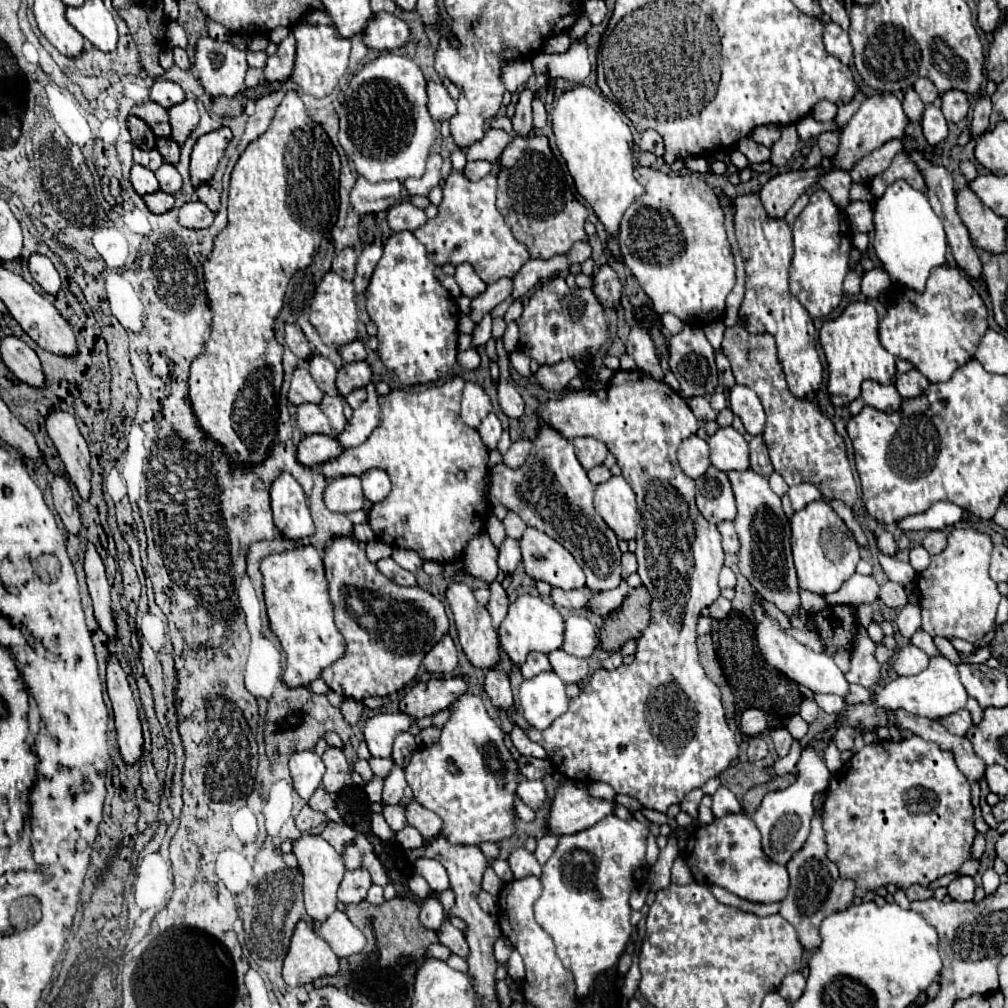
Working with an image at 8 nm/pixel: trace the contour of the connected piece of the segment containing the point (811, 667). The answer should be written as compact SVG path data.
M753 593L753 615L757 621L757 645L765 657L765 661L779 669L781 673L785 673L789 679L797 681L799 685L809 687L815 693L835 693L839 697L845 697L849 691L849 683L843 677L843 671L833 663L833 659L825 653L815 653L811 649L807 649L805 645L801 645L799 641L795 641L789 633L783 631L783 627L779 625L779 621L775 621L773 617L769 617L763 609L763 605L757 599L757 593Z

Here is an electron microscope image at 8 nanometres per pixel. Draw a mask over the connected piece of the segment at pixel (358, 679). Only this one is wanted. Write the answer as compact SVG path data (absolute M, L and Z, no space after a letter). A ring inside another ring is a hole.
M335 537L325 549L323 563L329 583L329 597L335 611L335 625L345 639L345 653L341 659L323 669L321 679L345 699L363 701L367 697L387 697L415 677L425 653L429 653L429 649L449 631L445 607L437 597L421 587L401 587L389 581L389 577L385 577L377 565L367 559L365 549L351 537Z

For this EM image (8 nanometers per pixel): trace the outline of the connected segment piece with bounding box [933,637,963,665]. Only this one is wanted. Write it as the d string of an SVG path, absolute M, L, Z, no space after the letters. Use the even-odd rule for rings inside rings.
M935 637L933 641L935 641L935 647L941 651L941 655L947 657L953 665L961 665L961 663L963 663L961 657L959 657L959 653L955 651L955 647L953 647L945 637Z

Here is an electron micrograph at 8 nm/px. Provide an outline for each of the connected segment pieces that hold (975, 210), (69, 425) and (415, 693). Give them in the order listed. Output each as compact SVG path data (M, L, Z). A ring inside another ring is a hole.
M961 189L957 193L959 217L963 225L969 229L969 235L975 245L991 253L1005 251L1005 219L995 215L989 207L985 207L979 197L969 189Z
M59 407L51 409L45 421L47 435L53 439L61 461L67 467L67 473L71 481L75 483L79 495L83 499L89 497L91 485L91 469L89 469L89 449L83 439L83 435L77 429L75 417L69 411L63 411Z
M459 677L429 679L425 683L417 683L405 695L405 699L399 703L399 711L407 713L413 719L429 717L447 709L465 691L467 691L467 683Z

